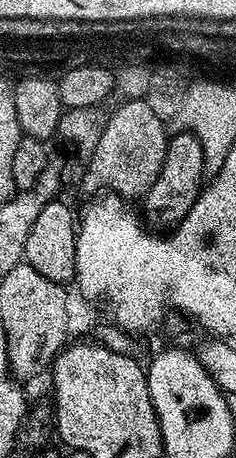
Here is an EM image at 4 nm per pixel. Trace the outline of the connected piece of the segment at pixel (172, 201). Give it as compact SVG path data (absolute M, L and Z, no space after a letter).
M173 133L169 137L166 160L162 160L162 172L158 172L158 180L154 180L154 184L142 199L143 217L152 228L175 228L188 215L190 208L194 208L201 190L206 185L202 144L193 134L179 133Z

